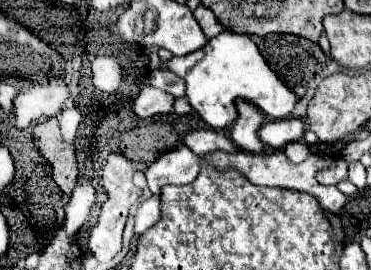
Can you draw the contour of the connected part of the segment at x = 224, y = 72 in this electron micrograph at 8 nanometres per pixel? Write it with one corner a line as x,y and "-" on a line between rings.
223,31
221,35
209,39
209,43
185,57
173,57
169,61
161,61
163,69
179,75
187,85
187,99
191,107
201,115
201,119
213,129
231,127
237,119
235,99
243,97
251,101
265,115
283,119
289,117
297,95
277,77
277,73
267,65
263,55
259,53
253,39
247,35
237,35
231,31

